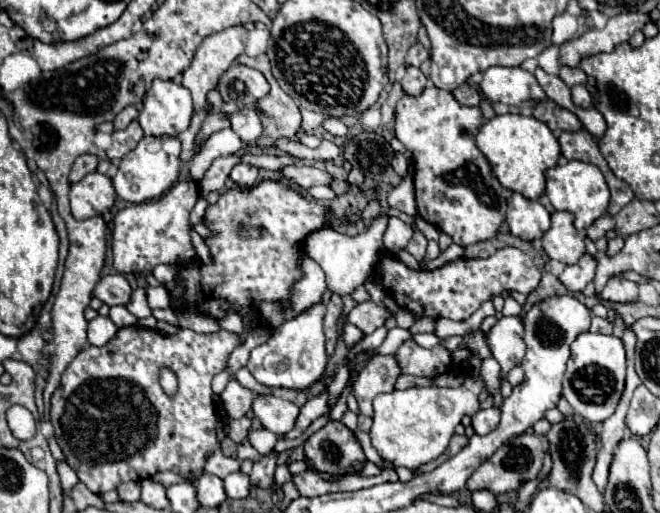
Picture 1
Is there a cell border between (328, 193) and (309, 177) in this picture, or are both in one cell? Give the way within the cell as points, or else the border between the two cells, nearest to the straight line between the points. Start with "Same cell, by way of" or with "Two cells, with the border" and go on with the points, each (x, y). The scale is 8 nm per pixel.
Two cells, with the border (307, 189), (321, 185), (331, 186)

